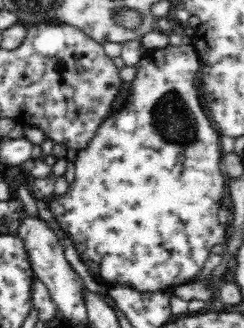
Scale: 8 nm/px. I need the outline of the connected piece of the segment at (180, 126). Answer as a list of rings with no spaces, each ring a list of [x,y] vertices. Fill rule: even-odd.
[[[182,43],[179,46],[169,44],[162,49],[150,49],[136,67],[135,79],[130,82],[127,99],[123,107],[101,124],[86,150],[77,152],[75,180],[66,193],[61,197],[56,196],[47,203],[59,227],[72,240],[81,260],[98,283],[116,282],[116,284],[130,285],[130,287],[142,292],[159,292],[196,280],[206,259],[211,254],[212,247],[216,244],[227,243],[227,228],[220,224],[218,210],[220,210],[220,204],[226,200],[228,181],[221,170],[221,159],[224,154],[220,146],[221,133],[212,127],[200,105],[198,93],[194,86],[196,72],[200,68],[200,59],[194,46],[185,46]]]

